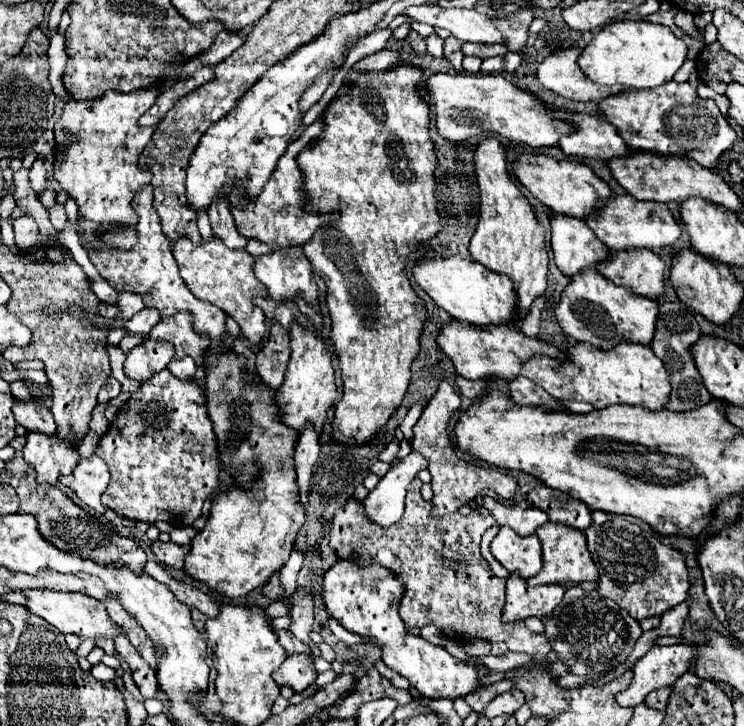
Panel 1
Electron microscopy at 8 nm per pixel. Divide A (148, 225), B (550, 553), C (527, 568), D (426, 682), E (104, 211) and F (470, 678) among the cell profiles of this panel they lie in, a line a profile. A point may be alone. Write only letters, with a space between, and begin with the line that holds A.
A
B
C
D F
E

